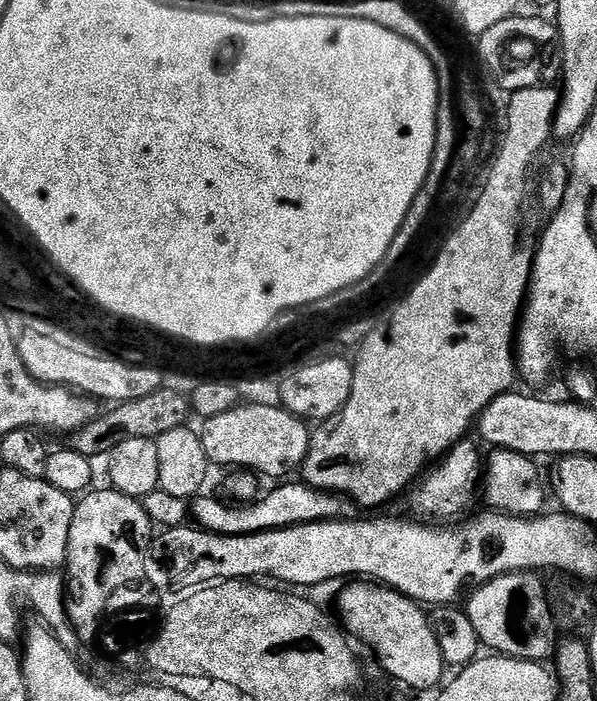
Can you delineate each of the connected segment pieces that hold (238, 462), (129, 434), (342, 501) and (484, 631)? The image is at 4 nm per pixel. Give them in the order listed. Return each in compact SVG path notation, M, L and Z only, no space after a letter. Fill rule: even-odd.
M275 403L243 404L218 414L218 418L203 421L199 434L206 458L213 465L225 464L228 470L247 470L261 477L291 477L288 475L303 465L308 453L309 425Z
M161 386L154 390L154 394L146 394L146 398L138 398L134 402L118 404L107 409L109 412L101 411L86 426L82 426L77 432L71 433L70 446L78 454L89 458L107 457L122 442L130 438L146 438L155 440L157 436L166 434L166 430L178 430L189 423L188 416L193 415L192 406L187 395L168 386Z
M280 482L273 492L265 491L251 504L237 506L223 499L201 494L191 501L190 516L206 532L219 536L245 536L255 532L273 532L279 528L293 528L299 524L309 524L319 520L350 520L357 515L357 505L339 495L320 492L303 482Z
M511 572L505 576L494 578L486 582L480 588L475 589L467 597L466 613L473 623L477 632L479 643L493 653L502 656L512 656L516 660L534 660L544 662L555 657L556 645L562 639L560 633L560 620L556 617L556 608L552 605L552 596L548 593L548 588L544 585L541 573L537 572Z

